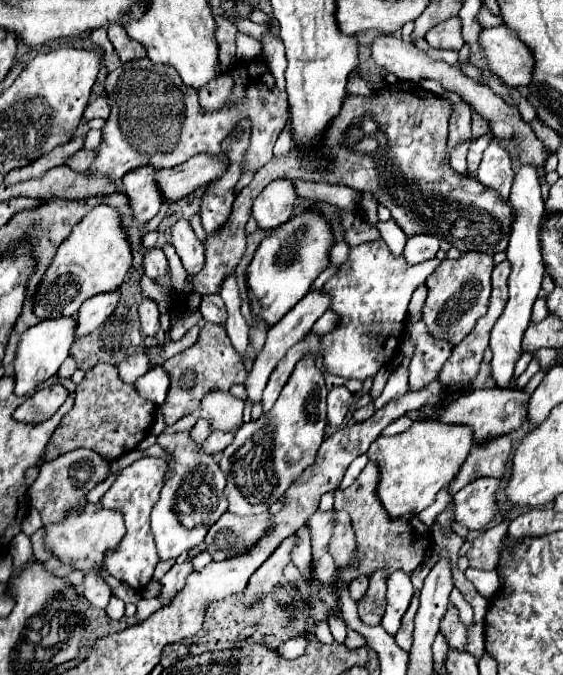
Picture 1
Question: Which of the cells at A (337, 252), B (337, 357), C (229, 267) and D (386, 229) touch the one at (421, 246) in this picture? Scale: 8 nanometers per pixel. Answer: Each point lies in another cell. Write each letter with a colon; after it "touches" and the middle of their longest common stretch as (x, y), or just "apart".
A: apart
B: touches (417, 262)
C: touches (427, 233)
D: touches (404, 245)

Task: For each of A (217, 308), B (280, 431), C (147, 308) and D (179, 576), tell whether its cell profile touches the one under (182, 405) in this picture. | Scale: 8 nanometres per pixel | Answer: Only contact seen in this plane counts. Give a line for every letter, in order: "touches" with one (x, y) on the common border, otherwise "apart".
A: touches (216, 322)
B: apart
C: apart
D: apart

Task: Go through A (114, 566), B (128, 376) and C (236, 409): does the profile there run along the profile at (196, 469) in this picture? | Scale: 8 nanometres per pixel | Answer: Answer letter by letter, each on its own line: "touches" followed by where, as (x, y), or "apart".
A: touches (149, 524)
B: apart
C: touches (175, 432)

